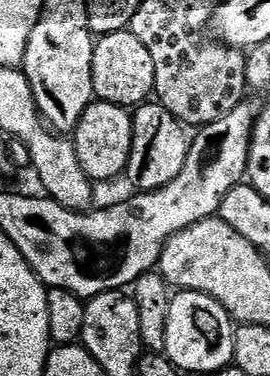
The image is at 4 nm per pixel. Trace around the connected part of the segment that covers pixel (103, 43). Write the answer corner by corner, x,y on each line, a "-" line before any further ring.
129,28
120,32
103,34
95,41
92,56
92,84
94,96
99,102
137,108
154,94
156,68
152,68
152,56
148,48
136,40

